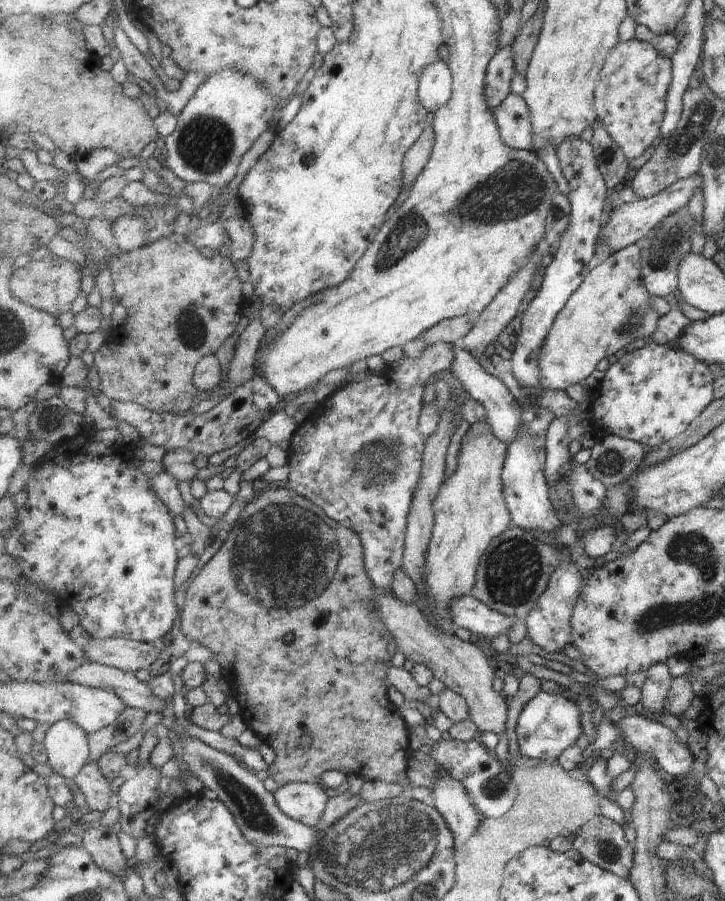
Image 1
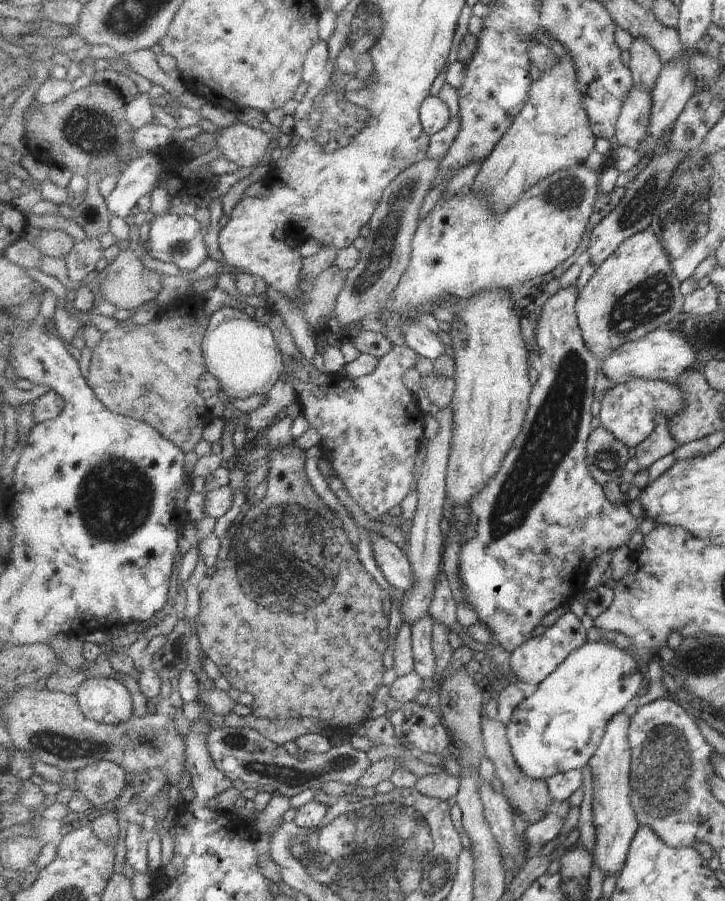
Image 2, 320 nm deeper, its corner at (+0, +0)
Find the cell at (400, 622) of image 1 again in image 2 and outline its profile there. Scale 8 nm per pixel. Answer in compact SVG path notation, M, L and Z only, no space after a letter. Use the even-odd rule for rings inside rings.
M485 714L482 718L482 731L484 745L486 746L486 756L492 762L496 776L503 786L503 793L507 797L508 803L521 819L527 822L538 823L542 821L552 808L554 798L548 789L546 780L533 779L521 770L513 756L512 746L508 739L508 726L499 720L488 718Z

